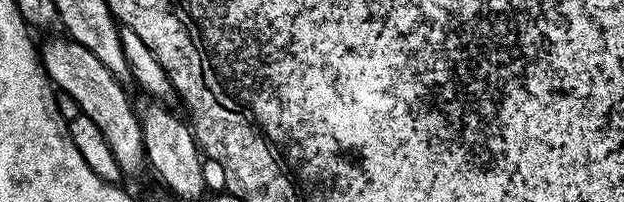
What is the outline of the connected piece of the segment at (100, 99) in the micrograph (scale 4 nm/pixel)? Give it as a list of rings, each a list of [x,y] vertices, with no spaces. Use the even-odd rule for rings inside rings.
[[[61,38],[46,39],[49,41],[45,45],[42,43],[39,48],[39,59],[49,76],[50,84],[57,92],[71,94],[71,98],[79,102],[81,115],[91,118],[91,122],[99,126],[103,138],[107,138],[107,146],[111,146],[111,154],[115,154],[115,162],[119,162],[122,177],[137,176],[141,171],[146,171],[141,122],[138,113],[133,113],[133,104],[125,93],[126,85],[116,80],[111,70],[107,70],[107,66],[103,66],[103,62],[99,62],[99,58],[95,58],[87,46],[72,38],[57,39]]]

